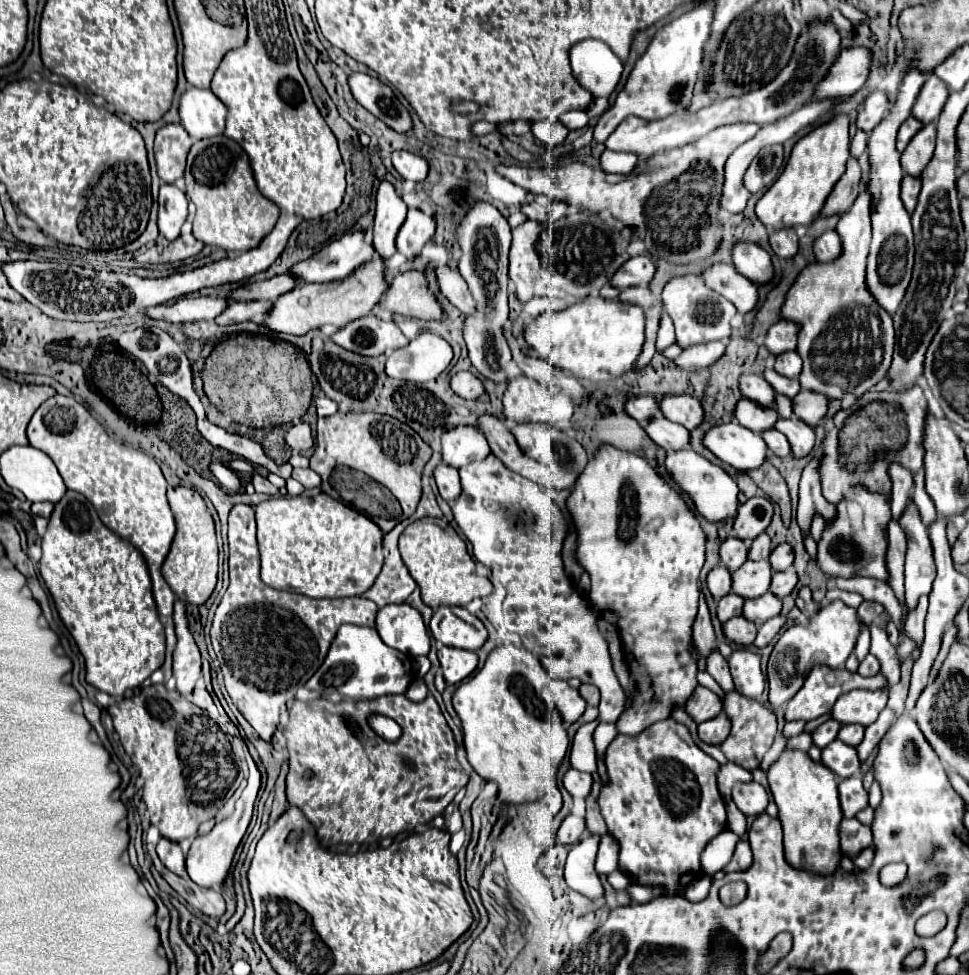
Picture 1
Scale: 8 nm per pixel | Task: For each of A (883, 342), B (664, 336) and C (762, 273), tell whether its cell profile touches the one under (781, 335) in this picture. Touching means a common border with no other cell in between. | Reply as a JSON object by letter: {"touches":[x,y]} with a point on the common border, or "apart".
{"A":{"touches":[798,333]},"B":"apart","C":"apart"}

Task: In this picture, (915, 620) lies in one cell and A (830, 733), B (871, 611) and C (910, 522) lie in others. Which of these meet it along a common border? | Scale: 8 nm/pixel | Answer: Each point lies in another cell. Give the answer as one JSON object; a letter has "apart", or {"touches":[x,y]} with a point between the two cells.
{"A":"apart","B":"apart","C":{"touches":[917,602]}}

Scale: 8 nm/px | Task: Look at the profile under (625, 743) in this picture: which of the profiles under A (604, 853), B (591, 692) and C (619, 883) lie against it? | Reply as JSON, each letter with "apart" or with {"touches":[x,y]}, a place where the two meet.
{"A":{"touches":[619,847]},"B":"apart","C":{"touches":[629,873]}}

